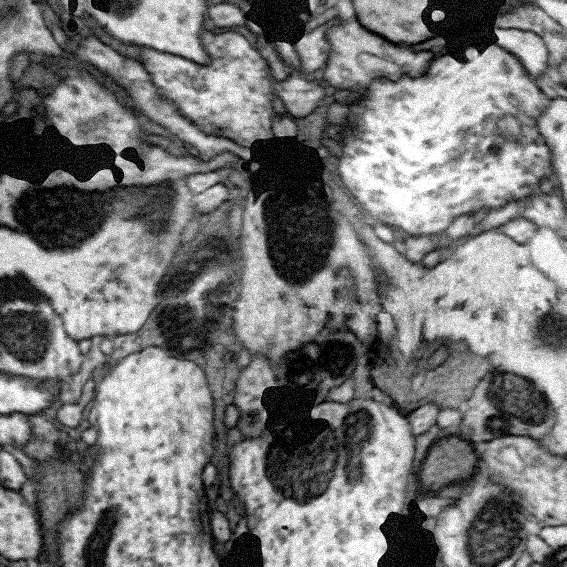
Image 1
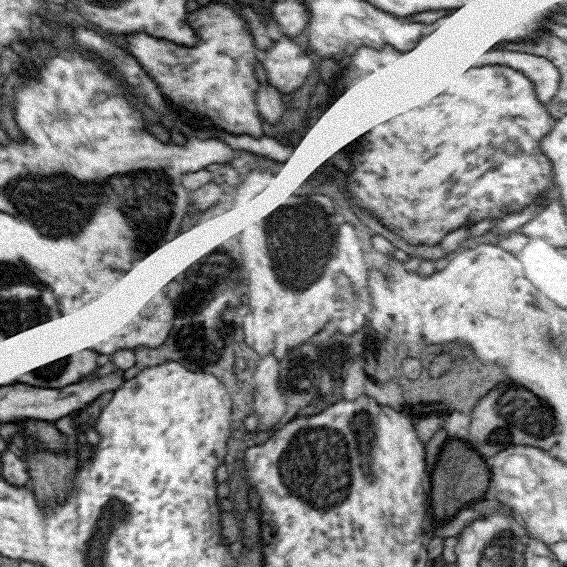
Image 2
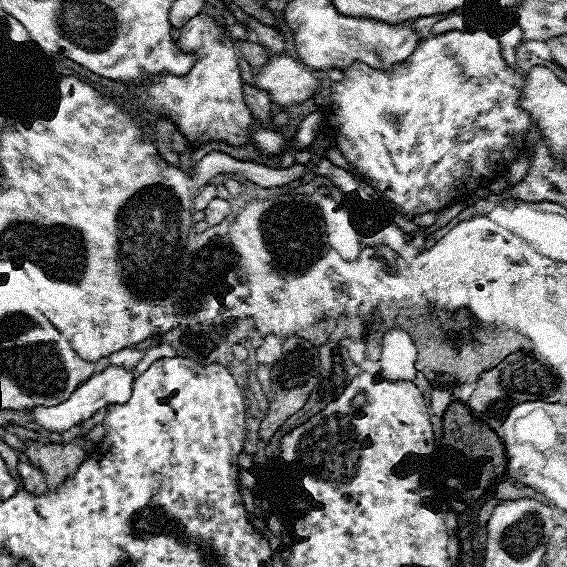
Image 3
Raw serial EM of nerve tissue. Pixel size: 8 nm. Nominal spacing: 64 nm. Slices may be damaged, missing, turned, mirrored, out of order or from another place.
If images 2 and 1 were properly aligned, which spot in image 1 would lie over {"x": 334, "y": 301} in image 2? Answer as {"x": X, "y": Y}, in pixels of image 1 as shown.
{"x": 339, "y": 299}

